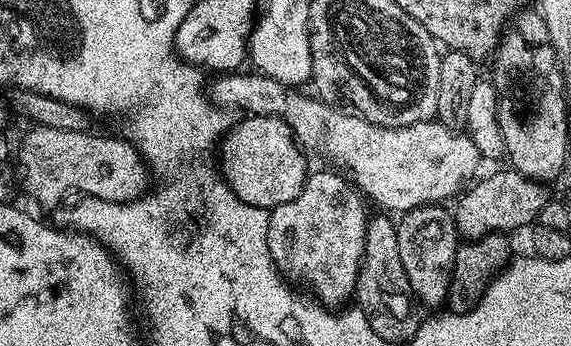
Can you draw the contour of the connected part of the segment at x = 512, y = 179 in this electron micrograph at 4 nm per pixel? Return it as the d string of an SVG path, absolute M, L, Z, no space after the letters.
M507 170L508 172L494 172L491 176L475 179L457 197L453 205L454 221L458 227L459 237L467 241L479 240L490 232L514 234L517 228L525 224L533 225L537 221L540 210L545 206L548 199L547 185L540 180L533 180L524 174Z

